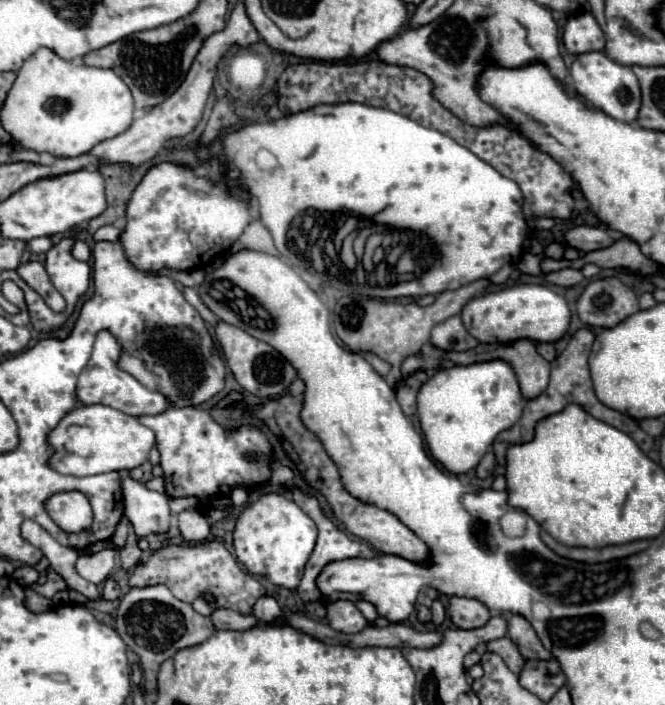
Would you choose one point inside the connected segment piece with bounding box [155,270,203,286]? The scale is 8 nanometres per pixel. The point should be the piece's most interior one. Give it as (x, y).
(193, 279)

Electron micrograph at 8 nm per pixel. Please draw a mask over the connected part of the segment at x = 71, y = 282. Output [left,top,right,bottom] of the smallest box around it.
[45,238,91,312]

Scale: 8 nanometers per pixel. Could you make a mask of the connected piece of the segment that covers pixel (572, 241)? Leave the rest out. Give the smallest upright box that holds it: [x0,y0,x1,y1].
[565,226,615,252]

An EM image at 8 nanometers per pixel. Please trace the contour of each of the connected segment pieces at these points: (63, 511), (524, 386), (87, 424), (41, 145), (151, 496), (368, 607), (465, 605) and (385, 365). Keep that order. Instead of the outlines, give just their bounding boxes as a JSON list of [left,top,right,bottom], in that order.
[[45,492,93,532],[445,340,549,400],[49,404,155,476],[1,48,133,158],[123,478,171,538],[355,600,378,626],[447,596,491,630],[363,352,391,378]]

